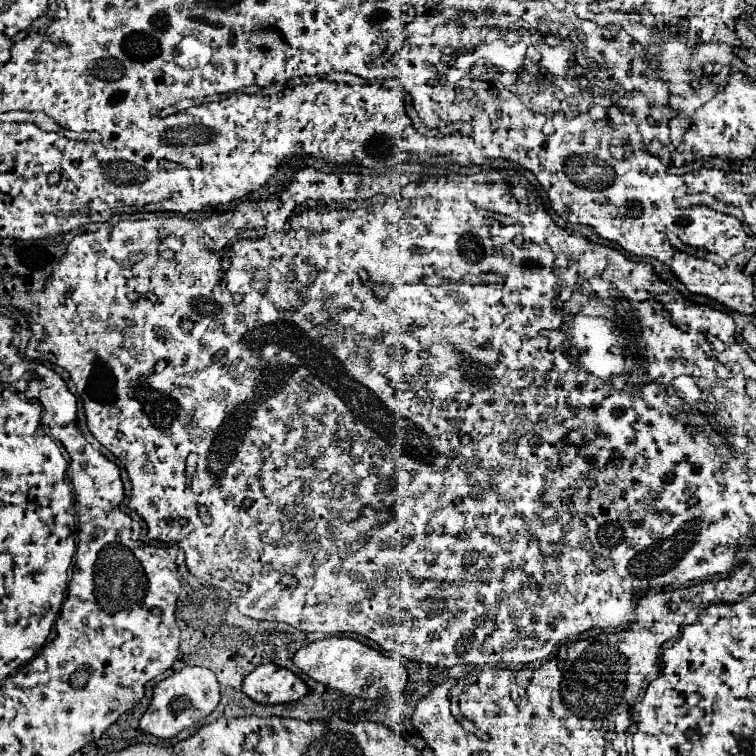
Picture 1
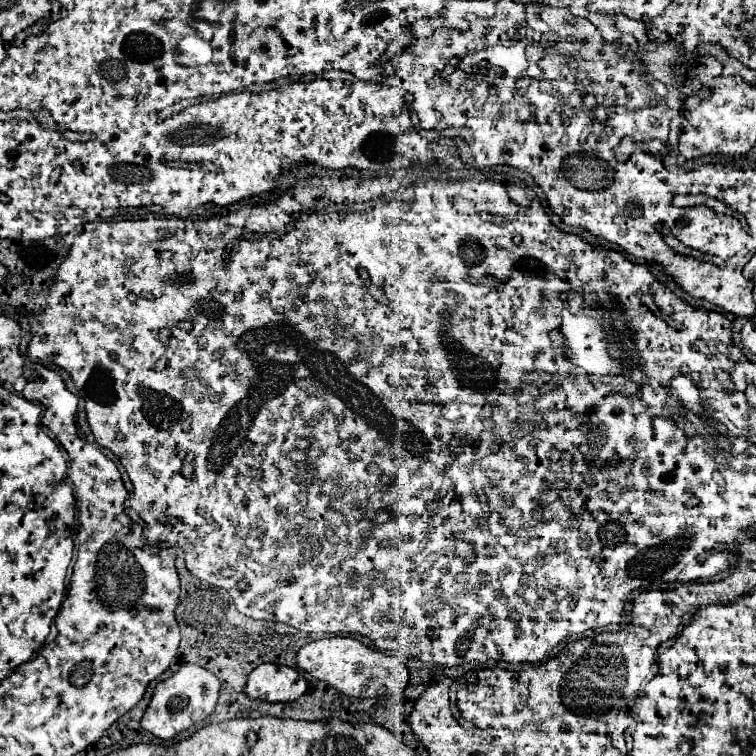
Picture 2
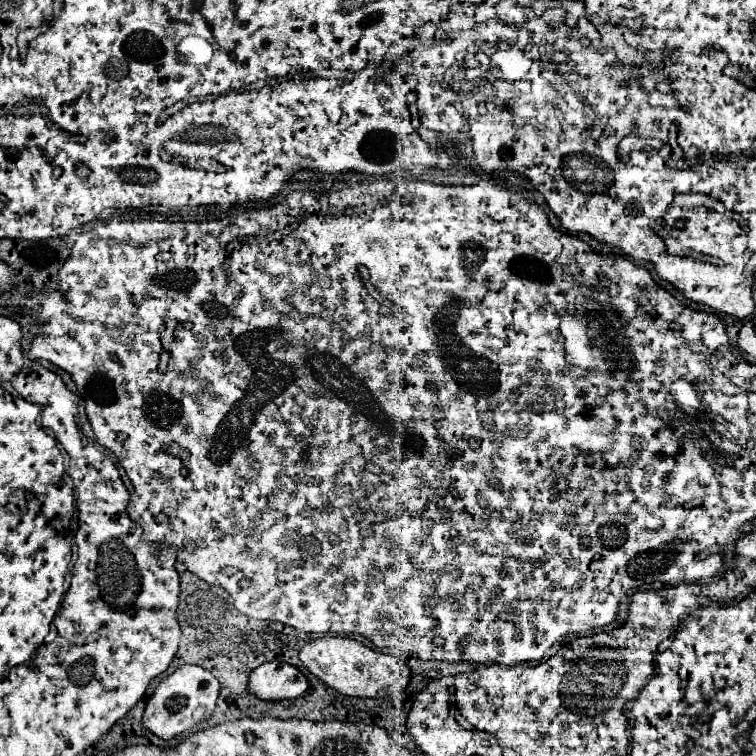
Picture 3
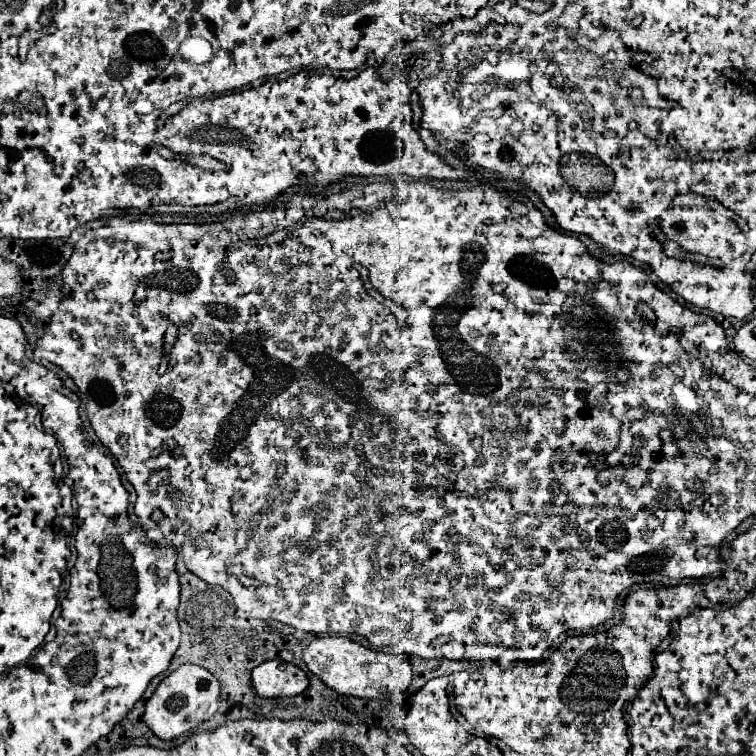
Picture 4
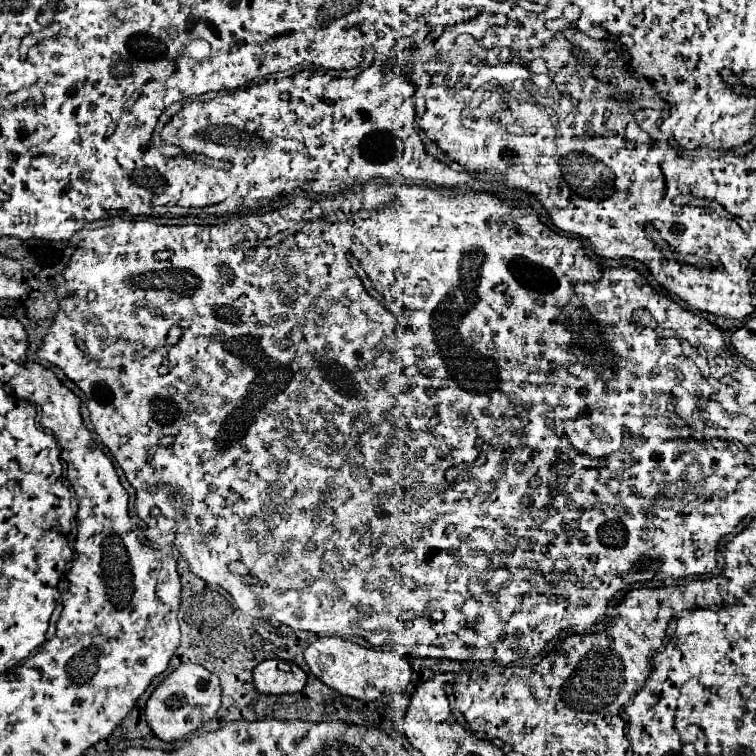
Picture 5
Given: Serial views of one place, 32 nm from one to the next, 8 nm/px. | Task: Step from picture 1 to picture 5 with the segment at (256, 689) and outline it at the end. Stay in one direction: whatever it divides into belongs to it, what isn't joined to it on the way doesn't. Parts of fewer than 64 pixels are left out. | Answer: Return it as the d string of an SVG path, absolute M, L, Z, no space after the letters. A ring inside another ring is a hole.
M262 660L254 668L254 686L260 694L294 694L306 686L306 674L290 662L288 670L280 670L278 660Z

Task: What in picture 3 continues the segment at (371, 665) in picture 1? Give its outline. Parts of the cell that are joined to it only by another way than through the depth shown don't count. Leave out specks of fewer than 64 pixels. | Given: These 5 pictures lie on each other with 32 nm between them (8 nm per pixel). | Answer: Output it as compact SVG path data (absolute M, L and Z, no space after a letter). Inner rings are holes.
M324 636L308 642L300 652L300 660L316 678L344 696L380 698L380 694L402 692L410 682L410 668L402 658L376 652L344 636Z

